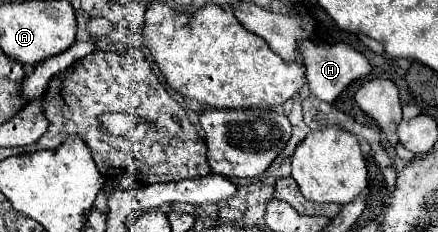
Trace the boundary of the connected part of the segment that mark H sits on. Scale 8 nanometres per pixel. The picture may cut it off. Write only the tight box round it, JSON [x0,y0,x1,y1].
[299,39,371,103]

